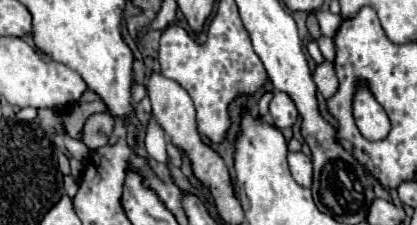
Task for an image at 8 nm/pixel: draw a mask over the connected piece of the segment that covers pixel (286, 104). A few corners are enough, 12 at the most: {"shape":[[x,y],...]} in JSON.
{"shape":[[284,92],[270,100],[270,116],[278,128],[298,120],[294,102]]}

